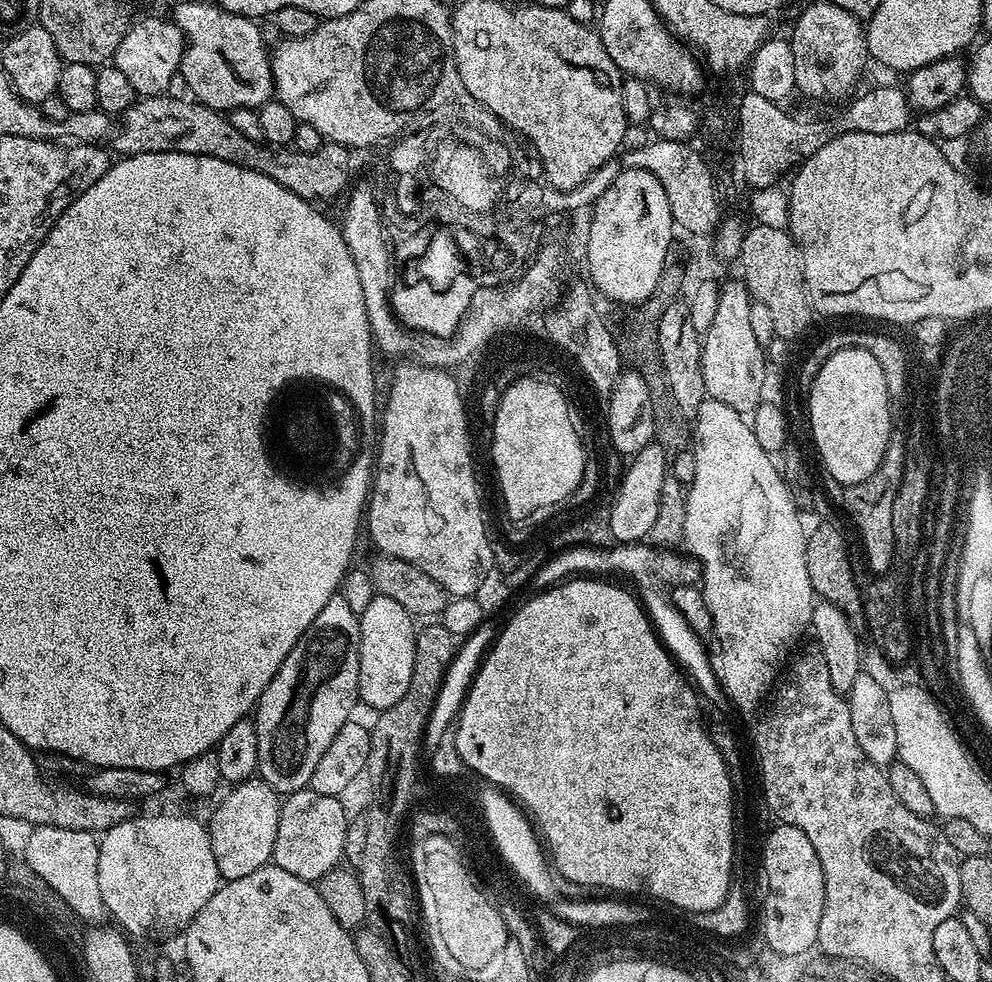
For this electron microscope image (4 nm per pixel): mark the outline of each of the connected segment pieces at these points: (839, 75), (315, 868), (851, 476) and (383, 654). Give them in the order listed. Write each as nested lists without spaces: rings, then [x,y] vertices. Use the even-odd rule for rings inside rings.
[[[831,2],[812,4],[796,20],[790,41],[794,52],[797,93],[812,100],[836,100],[860,80],[864,63],[869,63],[865,25],[854,14]]]
[[[311,790],[285,795],[280,805],[278,838],[274,838],[271,863],[290,870],[298,878],[318,882],[341,863],[349,819],[337,797]]]
[[[853,346],[839,350],[826,359],[812,388],[806,392],[808,398],[808,420],[812,423],[812,440],[820,451],[824,468],[840,483],[840,486],[860,484],[876,473],[876,467],[883,462],[882,454],[891,441],[892,412],[889,408],[887,380],[879,359],[868,352],[867,347]]]
[[[377,594],[366,606],[366,610],[359,613],[360,618],[360,665],[358,666],[358,700],[361,705],[368,708],[376,708],[377,713],[386,711],[394,702],[399,702],[402,694],[406,694],[410,686],[410,674],[414,674],[414,646],[416,645],[417,625],[414,623],[414,617],[394,598],[386,598]]]

